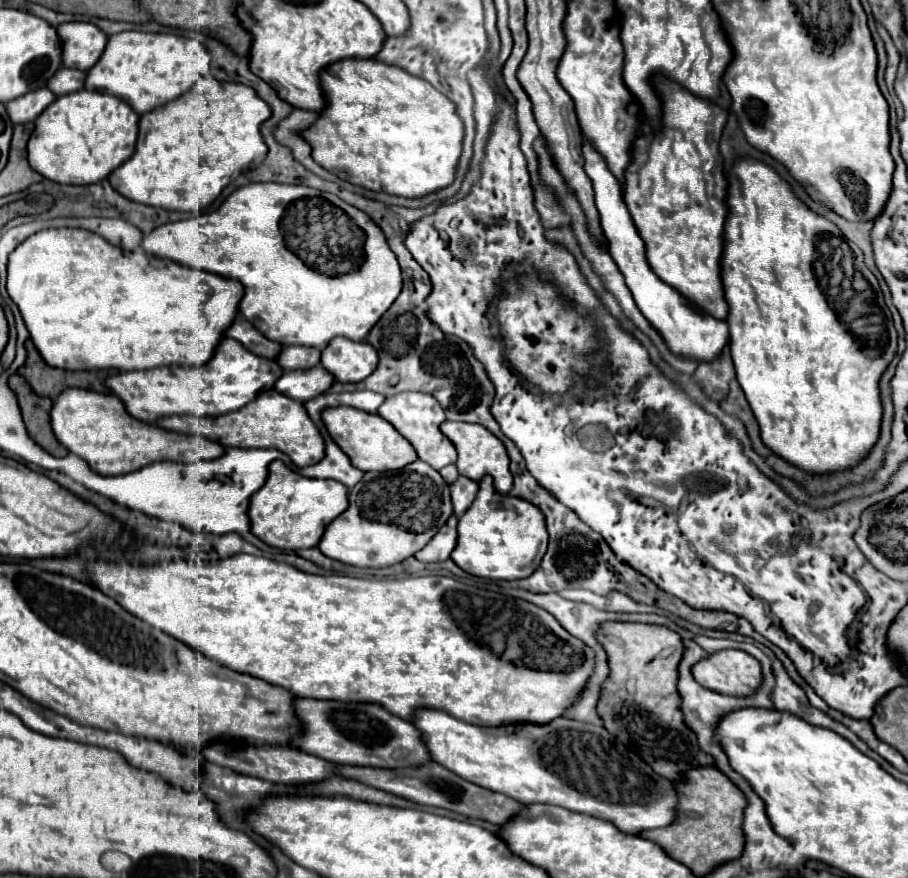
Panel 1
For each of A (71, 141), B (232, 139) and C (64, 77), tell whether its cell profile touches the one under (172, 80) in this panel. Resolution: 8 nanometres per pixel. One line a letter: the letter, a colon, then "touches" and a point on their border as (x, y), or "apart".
A: touches (115, 96)
B: touches (177, 97)
C: touches (85, 79)

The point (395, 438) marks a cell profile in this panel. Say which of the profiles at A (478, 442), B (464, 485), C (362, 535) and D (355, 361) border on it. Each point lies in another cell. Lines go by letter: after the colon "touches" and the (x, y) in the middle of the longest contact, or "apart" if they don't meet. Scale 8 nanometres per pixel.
A: apart
B: apart
C: touches (378, 471)
D: apart

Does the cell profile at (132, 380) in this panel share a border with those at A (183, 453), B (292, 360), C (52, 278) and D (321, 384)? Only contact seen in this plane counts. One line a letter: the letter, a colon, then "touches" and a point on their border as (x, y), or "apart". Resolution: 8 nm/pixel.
A: touches (127, 410)
B: touches (279, 365)
C: touches (175, 364)
D: touches (277, 380)

